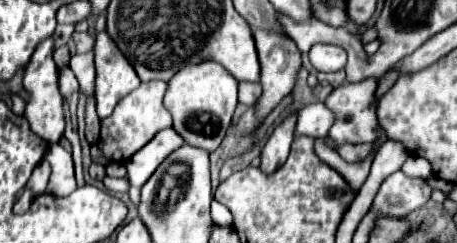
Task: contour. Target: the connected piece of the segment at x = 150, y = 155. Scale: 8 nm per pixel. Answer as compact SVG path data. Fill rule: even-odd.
M163 129L159 131L141 151L137 151L125 165L127 165L127 179L131 187L143 187L147 179L153 175L153 171L163 163L163 159L179 149L185 141L175 129Z

